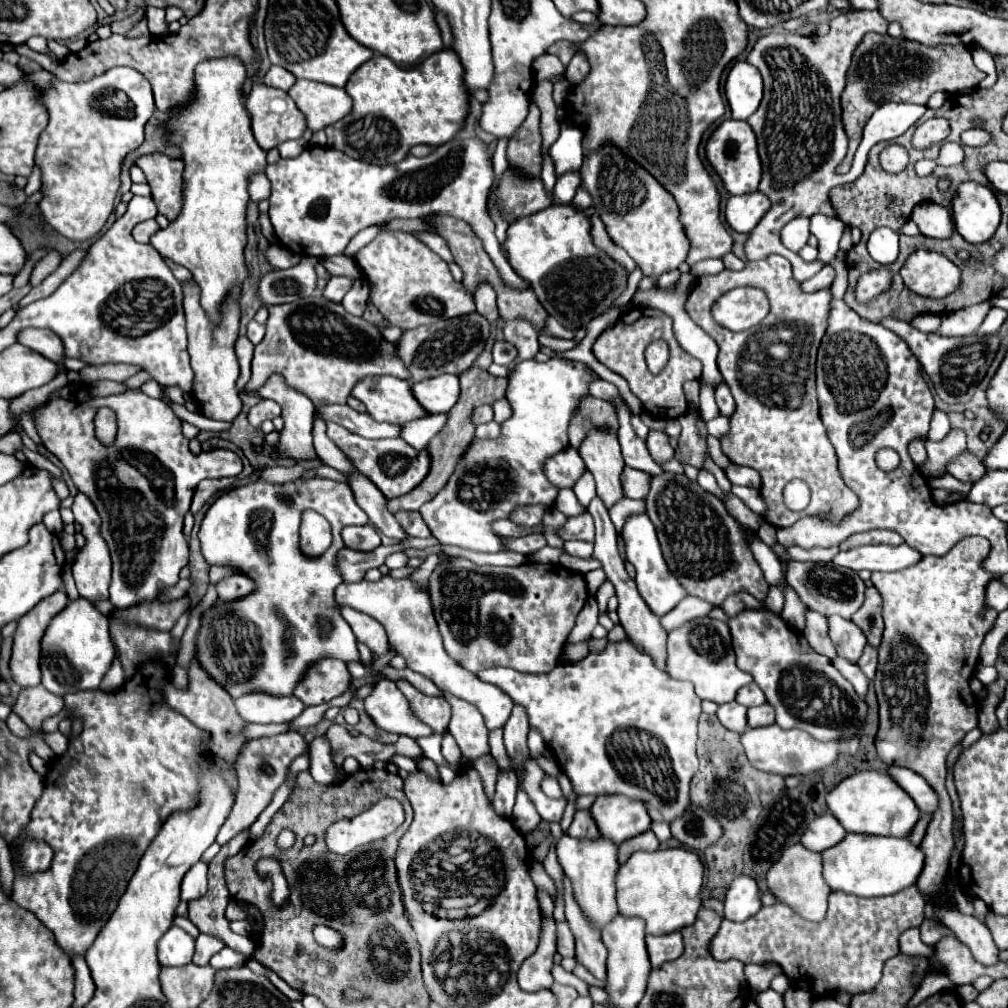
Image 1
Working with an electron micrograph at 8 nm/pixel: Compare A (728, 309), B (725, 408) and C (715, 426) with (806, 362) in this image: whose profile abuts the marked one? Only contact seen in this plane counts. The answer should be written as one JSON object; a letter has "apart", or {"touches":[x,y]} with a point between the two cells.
{"A":{"touches":[736,288]},"B":{"touches":[732,396]},"C":{"touches":[727,429]}}

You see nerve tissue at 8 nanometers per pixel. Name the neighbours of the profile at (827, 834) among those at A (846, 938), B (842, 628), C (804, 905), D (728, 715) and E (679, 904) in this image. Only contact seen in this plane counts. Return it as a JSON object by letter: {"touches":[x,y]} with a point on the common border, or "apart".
{"A":"apart","B":"apart","C":{"touches":[808,848]},"D":"apart","E":"apart"}

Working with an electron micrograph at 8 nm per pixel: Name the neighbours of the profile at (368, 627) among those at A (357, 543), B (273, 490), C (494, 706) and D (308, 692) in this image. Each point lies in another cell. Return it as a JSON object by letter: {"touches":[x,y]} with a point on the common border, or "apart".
{"A":"apart","B":{"touches":[348,624]},"C":{"touches":[370,617]},"D":"apart"}

